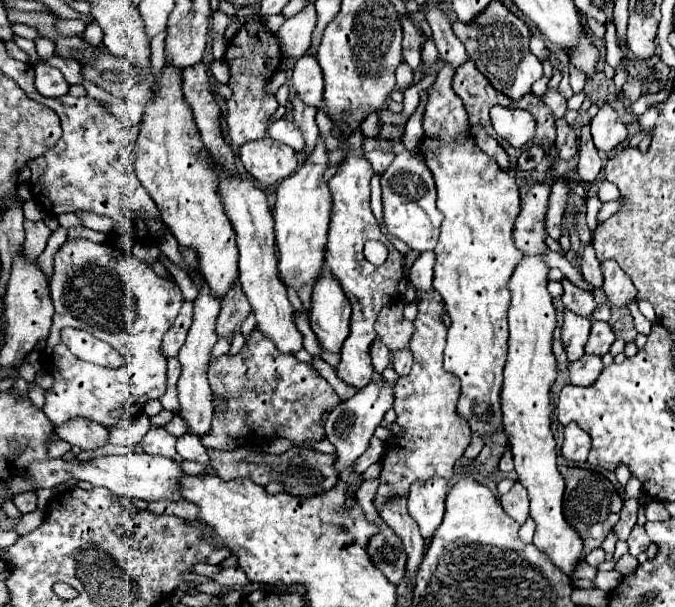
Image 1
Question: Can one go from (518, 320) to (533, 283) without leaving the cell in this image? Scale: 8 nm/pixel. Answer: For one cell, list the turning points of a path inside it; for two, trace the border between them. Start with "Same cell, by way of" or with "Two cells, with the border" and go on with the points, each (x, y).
Same cell, by way of (528, 302)

